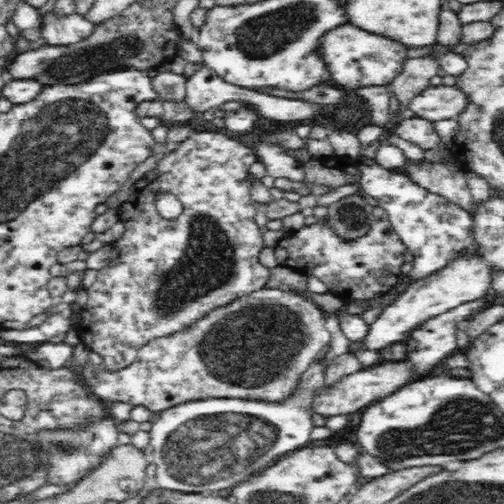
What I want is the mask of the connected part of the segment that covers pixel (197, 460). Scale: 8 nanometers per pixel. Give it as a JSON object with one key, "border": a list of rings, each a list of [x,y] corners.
{"border":[[[315,363],[301,374],[294,390],[281,401],[242,398],[208,398],[200,402],[185,402],[160,411],[149,431],[153,453],[150,459],[156,464],[155,480],[161,489],[178,493],[204,493],[232,488],[244,482],[250,474],[266,468],[284,452],[292,452],[310,442],[314,423],[314,398],[322,392],[324,364]]]}

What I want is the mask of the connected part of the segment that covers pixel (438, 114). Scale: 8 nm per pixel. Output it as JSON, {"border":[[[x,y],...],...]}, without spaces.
{"border":[[[434,86],[412,100],[410,110],[416,117],[432,122],[458,119],[470,104],[469,94],[457,86]]]}

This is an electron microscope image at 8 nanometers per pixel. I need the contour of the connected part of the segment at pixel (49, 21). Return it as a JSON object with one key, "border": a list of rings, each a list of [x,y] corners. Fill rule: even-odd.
{"border":[[[46,12],[42,16],[40,37],[47,41],[47,45],[64,46],[88,38],[94,28],[82,15],[61,16],[55,12]]]}

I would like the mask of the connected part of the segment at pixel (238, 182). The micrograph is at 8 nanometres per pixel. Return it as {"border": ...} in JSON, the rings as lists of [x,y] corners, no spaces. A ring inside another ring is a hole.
{"border":[[[199,129],[193,135],[190,135],[190,138],[181,142],[177,150],[166,154],[154,170],[144,174],[130,188],[129,198],[125,202],[122,202],[119,207],[120,220],[124,224],[125,232],[114,242],[114,252],[112,254],[114,255],[115,262],[112,262],[106,268],[100,269],[97,272],[96,281],[87,288],[88,302],[86,306],[88,306],[88,312],[94,312],[94,314],[86,314],[84,309],[76,326],[81,343],[101,356],[104,367],[108,367],[110,370],[122,370],[130,366],[130,363],[136,358],[137,352],[142,349],[142,346],[145,346],[148,342],[154,340],[154,338],[166,338],[166,336],[178,334],[182,330],[188,330],[190,326],[194,326],[196,322],[202,320],[202,318],[206,317],[206,314],[210,314],[213,310],[222,309],[238,298],[243,298],[252,294],[252,292],[267,288],[268,282],[272,278],[272,270],[260,264],[260,252],[266,248],[266,242],[264,242],[264,231],[256,224],[255,201],[250,195],[252,178],[249,169],[256,162],[259,162],[257,152],[245,143],[240,142],[240,140],[230,138],[218,130],[206,131]],[[158,191],[168,191],[178,196],[183,204],[183,212],[180,216],[173,219],[160,216],[153,201]]]}

